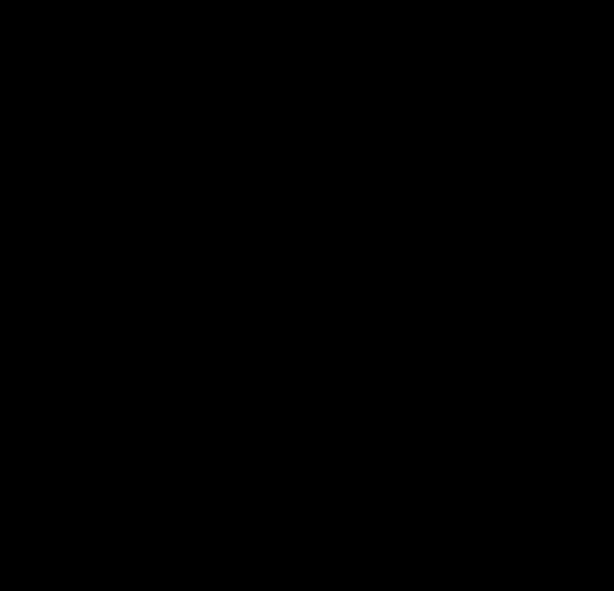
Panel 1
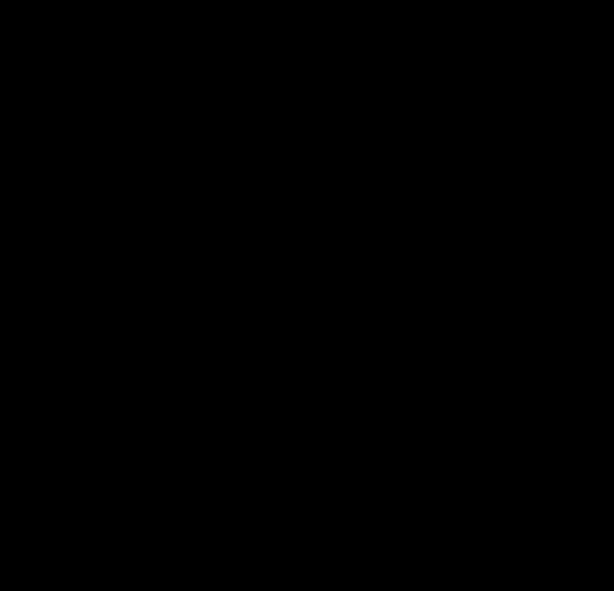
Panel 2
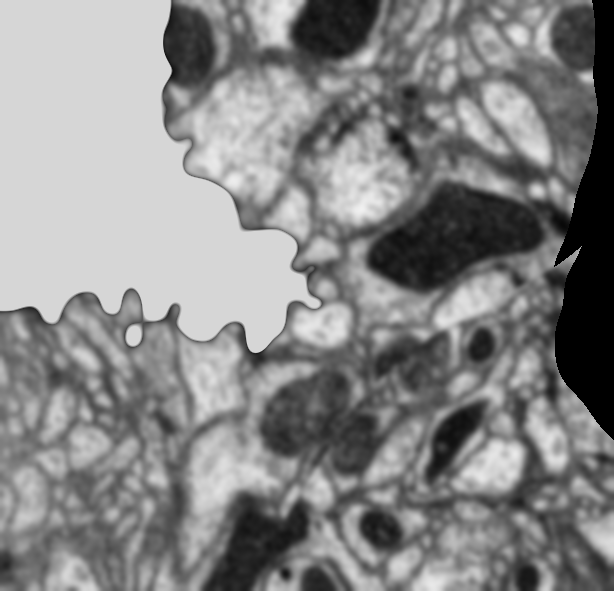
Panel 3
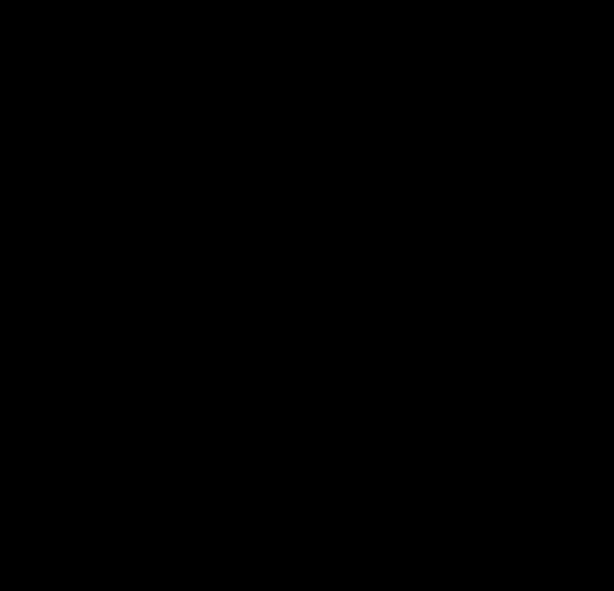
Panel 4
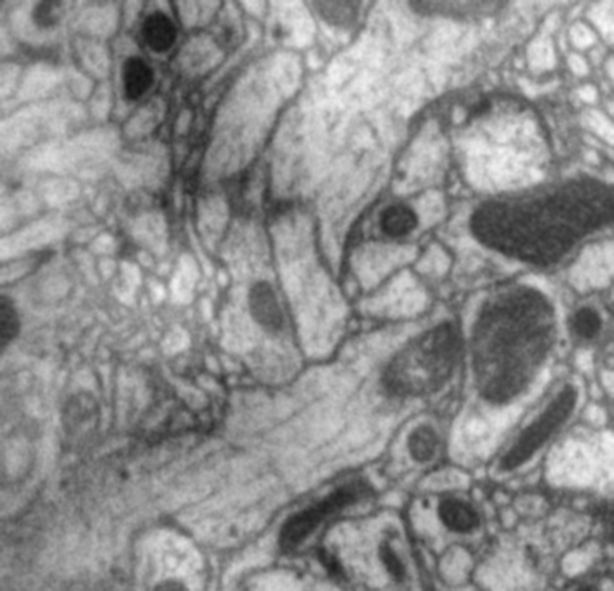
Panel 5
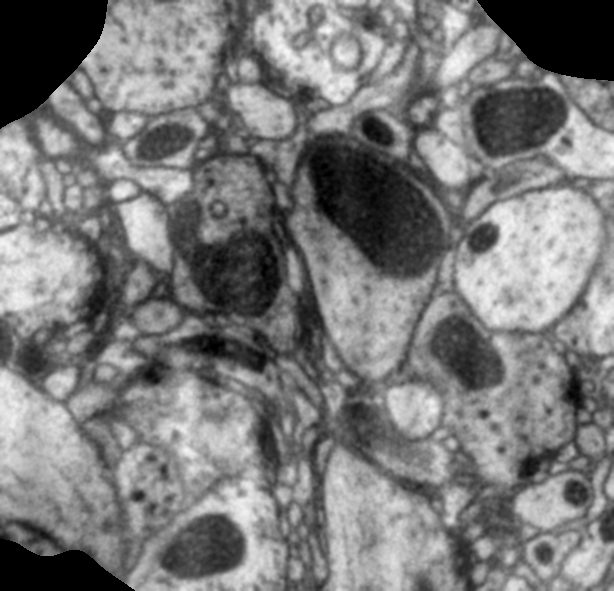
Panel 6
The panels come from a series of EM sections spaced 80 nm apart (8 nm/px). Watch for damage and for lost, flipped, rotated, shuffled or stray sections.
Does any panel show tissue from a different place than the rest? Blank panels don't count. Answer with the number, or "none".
6

